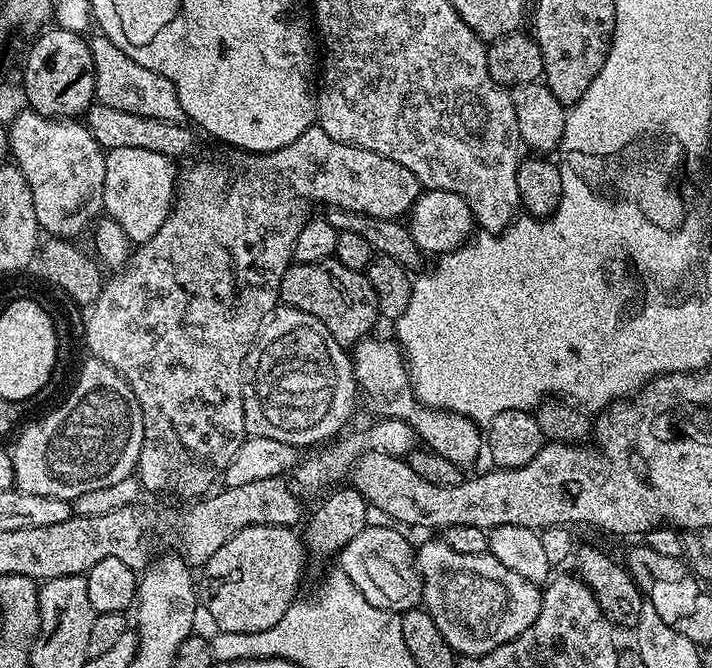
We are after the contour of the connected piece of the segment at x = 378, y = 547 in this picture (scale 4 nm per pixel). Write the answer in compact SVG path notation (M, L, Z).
M368 526L363 528L356 535L356 544L348 544L338 553L339 571L346 574L346 578L350 578L350 582L354 582L354 586L358 586L358 590L362 590L362 598L366 598L366 602L370 602L370 606L378 606L378 610L386 610L387 612L395 612L403 614L410 609L417 607L421 603L424 595L424 584L420 580L420 572L416 569L413 556L413 545L408 545L408 540L400 532L399 527L393 526Z

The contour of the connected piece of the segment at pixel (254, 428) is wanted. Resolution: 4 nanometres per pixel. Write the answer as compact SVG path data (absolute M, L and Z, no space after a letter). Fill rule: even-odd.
M287 306L277 307L260 327L260 333L244 360L242 379L245 433L258 438L275 438L283 444L320 446L339 437L349 427L348 419L356 408L356 398L358 402L353 357L346 351L345 345L332 337L328 327L317 316Z

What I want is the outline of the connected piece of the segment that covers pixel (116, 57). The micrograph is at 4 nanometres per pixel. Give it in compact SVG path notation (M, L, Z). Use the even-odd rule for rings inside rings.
M96 34L90 40L92 73L96 83L96 100L106 106L114 106L114 110L126 110L126 114L142 114L142 118L162 118L162 122L185 123L184 110L178 102L178 94L170 82L170 78L162 78L162 74L154 74L154 70L146 70L146 66L138 66L134 58L122 54L110 38Z

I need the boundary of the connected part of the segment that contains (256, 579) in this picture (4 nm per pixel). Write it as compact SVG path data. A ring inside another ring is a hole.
M246 526L246 530L238 530L234 538L230 538L202 565L198 576L198 596L202 608L212 615L216 628L221 632L234 634L254 634L258 630L270 630L274 622L286 614L292 604L297 603L296 591L300 588L300 571L304 568L306 545L301 533L295 527L289 526Z

